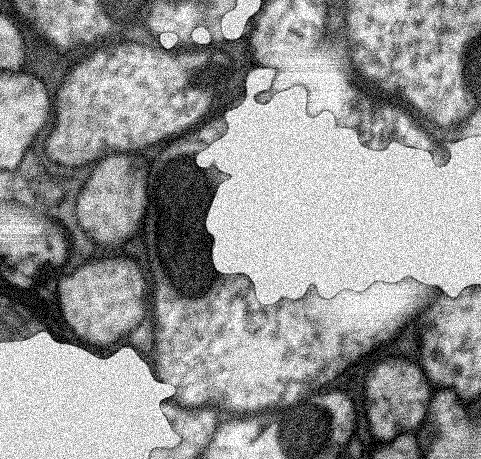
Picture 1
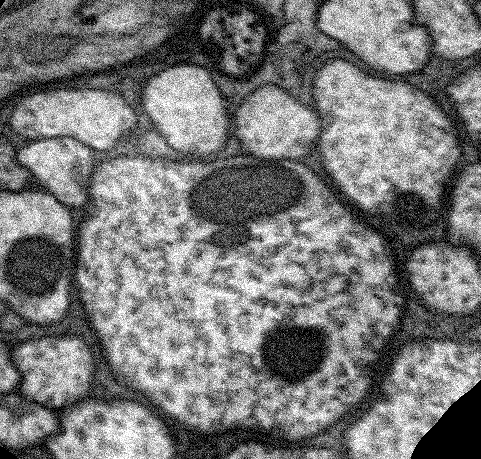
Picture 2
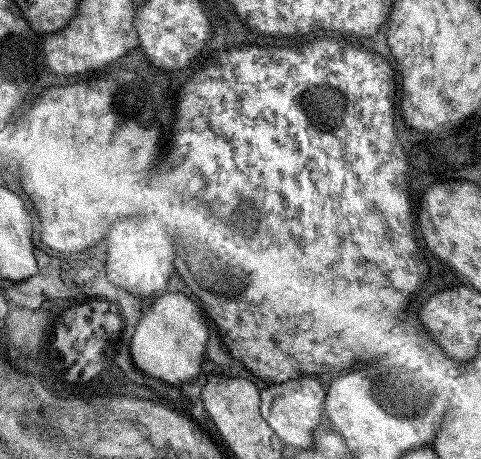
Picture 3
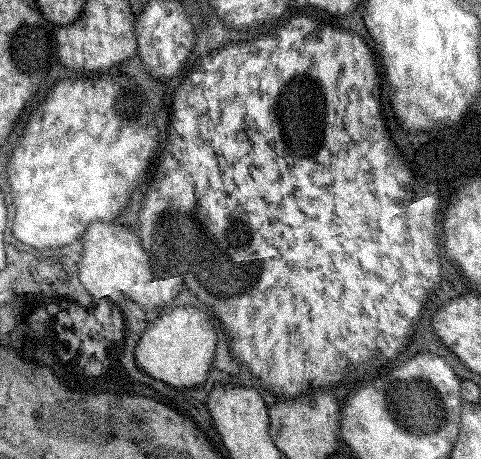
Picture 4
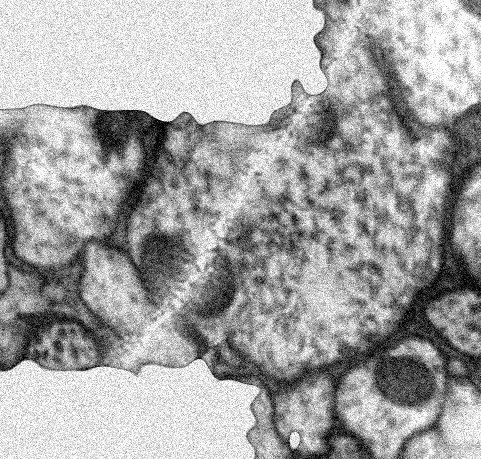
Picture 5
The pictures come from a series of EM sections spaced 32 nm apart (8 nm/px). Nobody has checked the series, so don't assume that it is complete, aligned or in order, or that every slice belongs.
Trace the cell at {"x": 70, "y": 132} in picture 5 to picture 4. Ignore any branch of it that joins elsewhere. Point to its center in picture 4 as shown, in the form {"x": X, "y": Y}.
{"x": 84, "y": 149}

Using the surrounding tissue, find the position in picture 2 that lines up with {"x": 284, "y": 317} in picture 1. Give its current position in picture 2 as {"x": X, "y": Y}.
{"x": 151, "y": 277}

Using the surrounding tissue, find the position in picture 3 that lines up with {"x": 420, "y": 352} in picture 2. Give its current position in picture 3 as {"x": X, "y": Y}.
{"x": 257, "y": 17}

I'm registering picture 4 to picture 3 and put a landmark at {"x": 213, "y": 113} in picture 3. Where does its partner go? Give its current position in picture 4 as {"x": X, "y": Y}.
{"x": 201, "y": 120}

